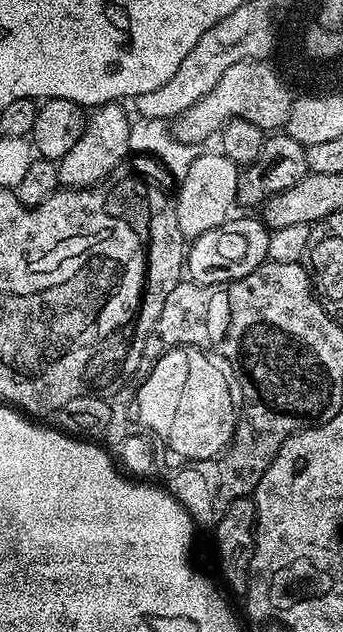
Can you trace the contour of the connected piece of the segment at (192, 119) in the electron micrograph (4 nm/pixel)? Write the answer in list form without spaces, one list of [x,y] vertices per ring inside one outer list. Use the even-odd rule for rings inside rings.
[[[237,65],[226,76],[218,78],[218,86],[214,86],[206,98],[198,98],[194,106],[176,117],[174,136],[184,144],[199,146],[207,136],[215,137],[230,120],[245,120],[265,130],[280,130],[288,123],[291,105],[284,89],[270,71],[260,65]]]

